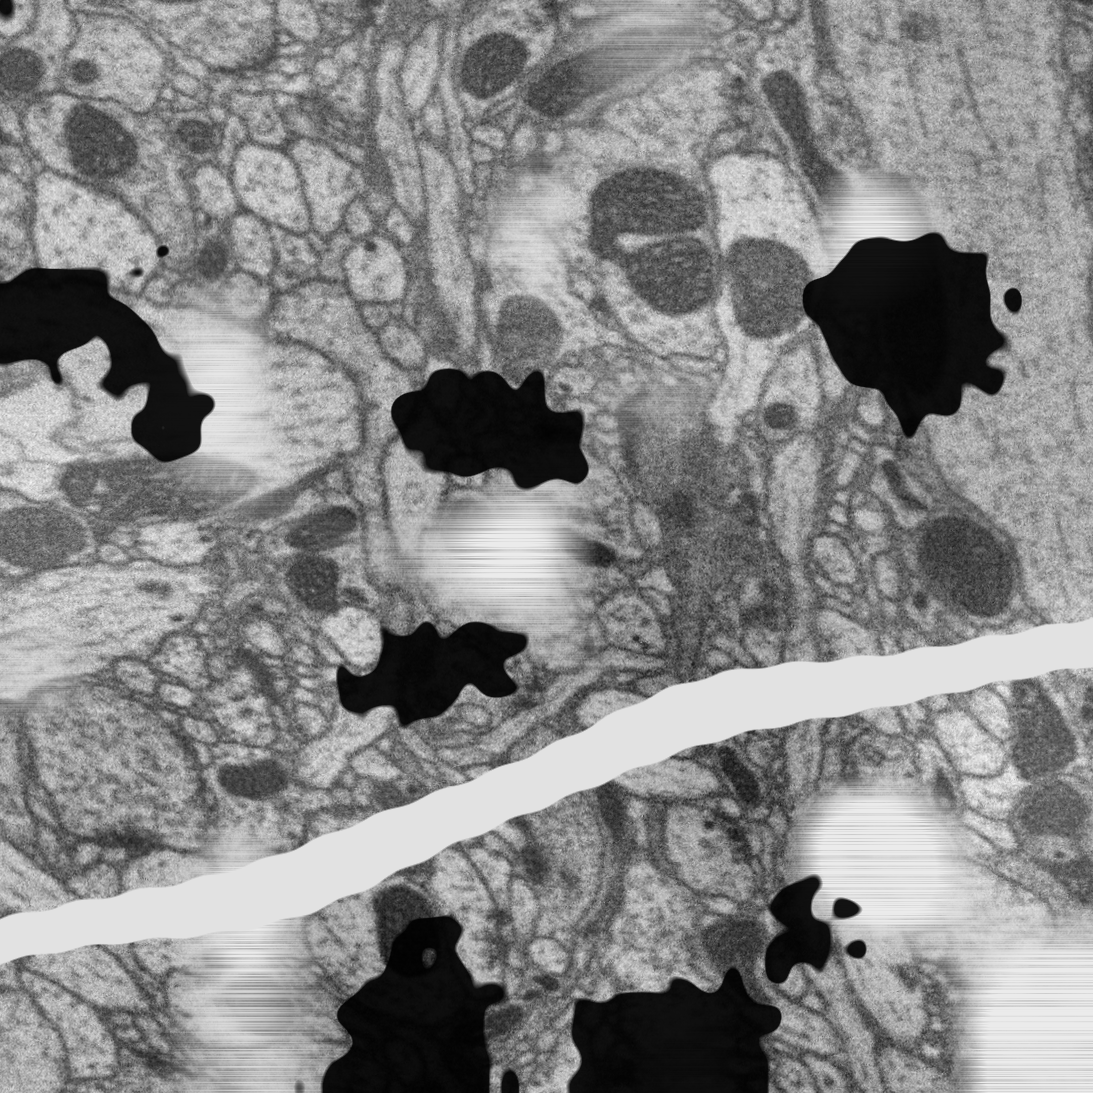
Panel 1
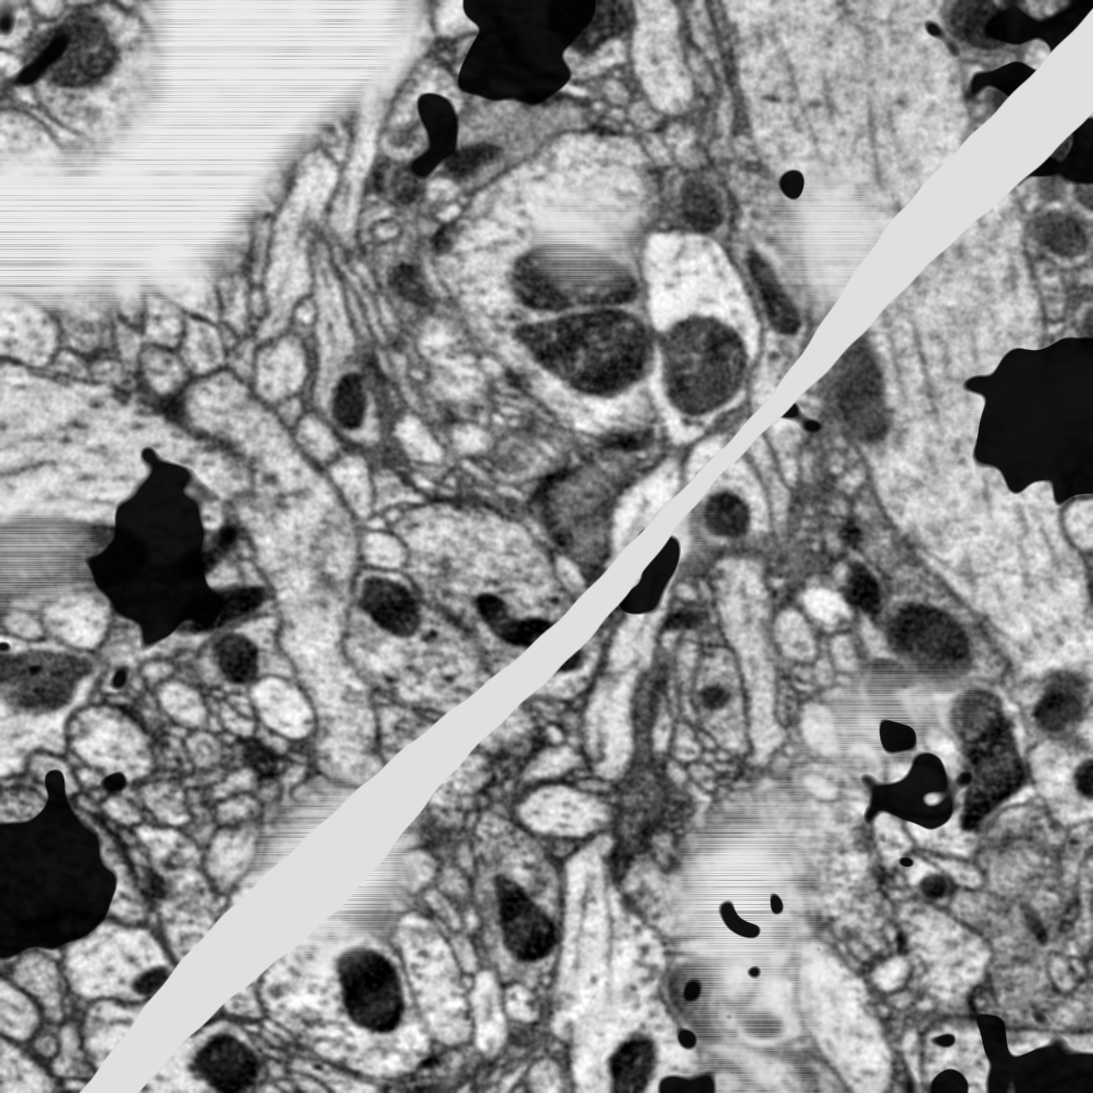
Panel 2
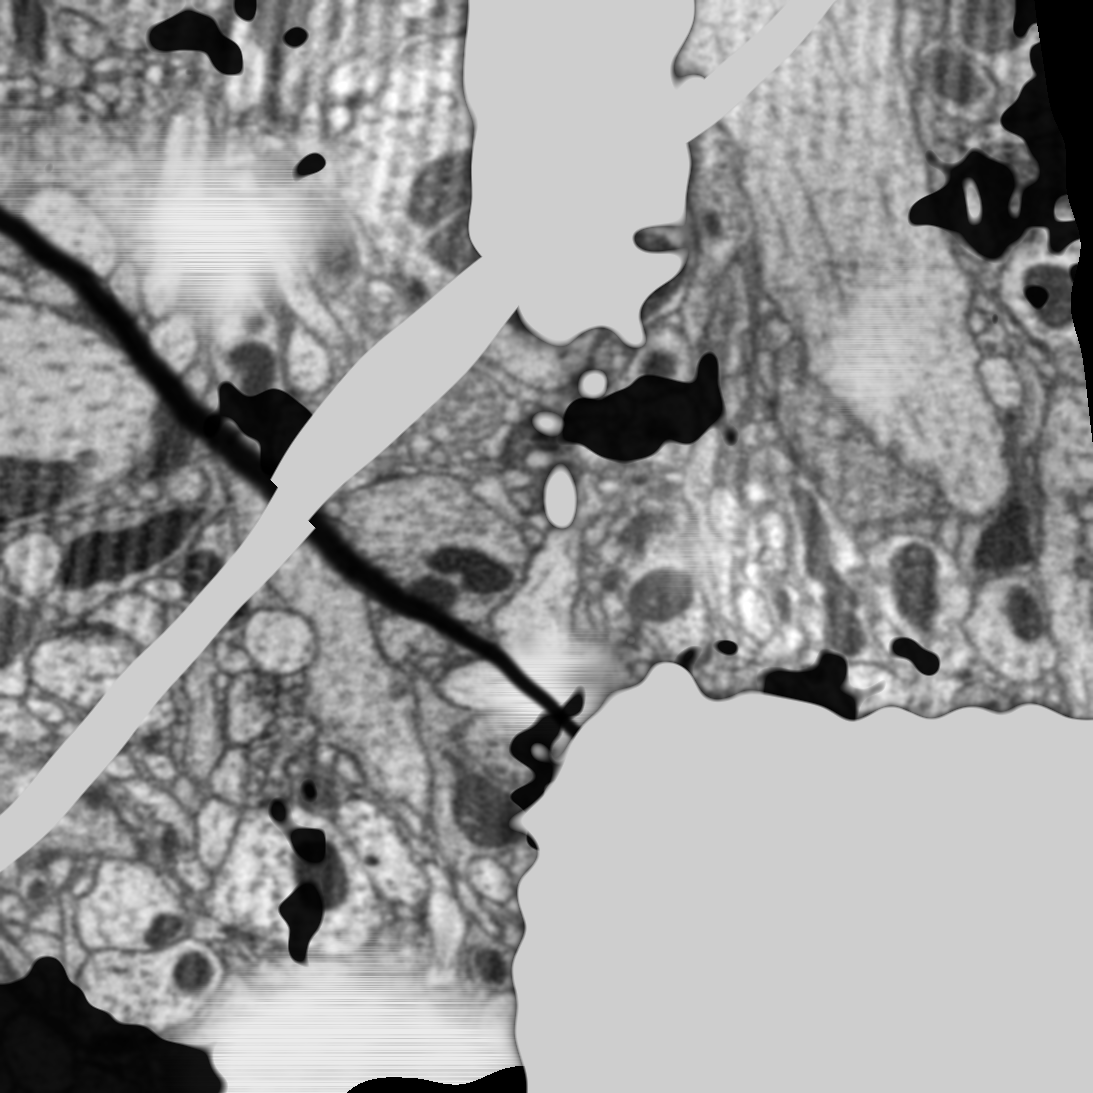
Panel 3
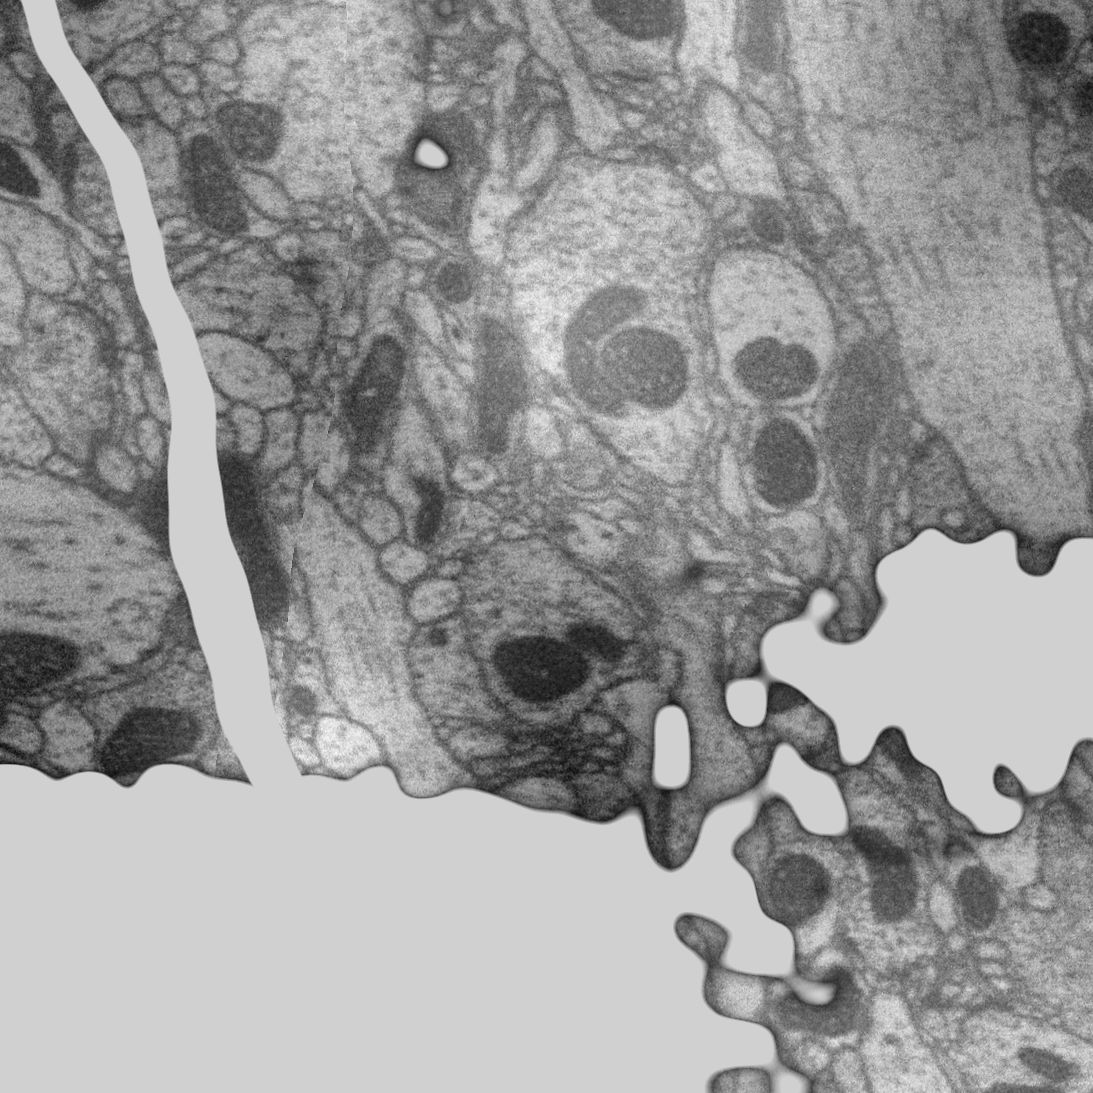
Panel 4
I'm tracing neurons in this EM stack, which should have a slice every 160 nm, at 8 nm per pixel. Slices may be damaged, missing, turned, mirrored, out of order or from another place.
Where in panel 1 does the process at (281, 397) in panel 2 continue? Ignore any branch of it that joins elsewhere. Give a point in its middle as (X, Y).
(377, 274)

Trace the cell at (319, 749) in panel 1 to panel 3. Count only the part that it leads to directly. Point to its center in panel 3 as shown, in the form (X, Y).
(215, 826)

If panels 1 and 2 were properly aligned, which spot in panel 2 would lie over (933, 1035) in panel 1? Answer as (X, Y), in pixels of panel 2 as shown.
(887, 1067)

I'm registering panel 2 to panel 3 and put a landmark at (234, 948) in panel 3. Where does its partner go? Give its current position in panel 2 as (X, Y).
(273, 1046)

